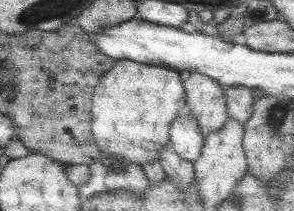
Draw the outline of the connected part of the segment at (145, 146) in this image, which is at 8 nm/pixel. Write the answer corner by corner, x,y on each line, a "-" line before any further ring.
129,60
115,62
115,66
101,76
93,88
89,132
103,160
141,168
159,160
161,150
165,150
169,142
169,128
185,108
185,90
179,76
181,74
165,68
141,66

